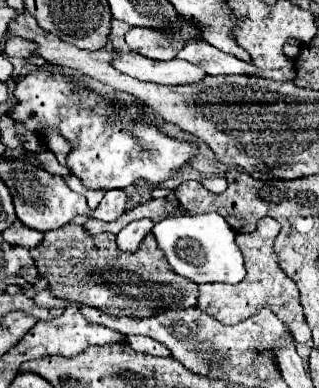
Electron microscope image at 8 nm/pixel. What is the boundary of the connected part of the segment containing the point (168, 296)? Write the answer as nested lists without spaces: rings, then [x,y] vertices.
[[[67,224],[45,232],[43,242],[31,250],[31,258],[39,274],[49,280],[53,296],[101,308],[111,316],[145,318],[169,308],[197,306],[197,284],[173,272],[153,234],[143,240],[139,252],[127,254],[117,248],[113,234],[89,236],[81,226]]]

